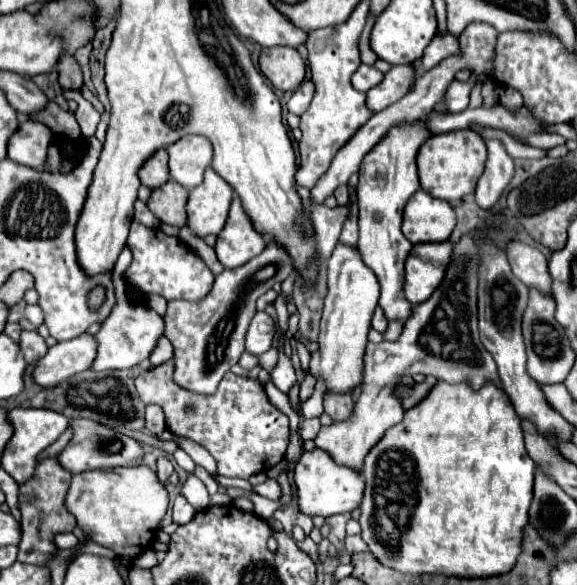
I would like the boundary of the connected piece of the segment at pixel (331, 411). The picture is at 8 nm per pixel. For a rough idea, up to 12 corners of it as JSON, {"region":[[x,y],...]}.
{"region":[[326,394],[324,410],[336,422],[352,416],[350,394]]}

